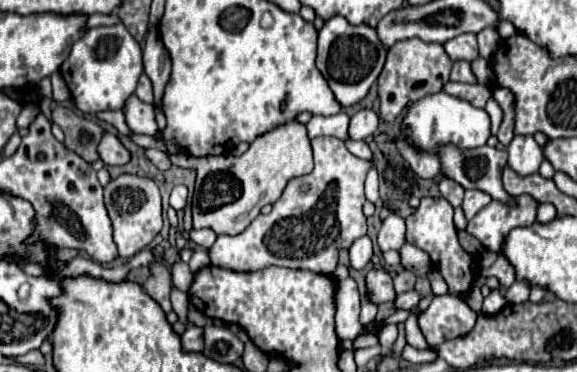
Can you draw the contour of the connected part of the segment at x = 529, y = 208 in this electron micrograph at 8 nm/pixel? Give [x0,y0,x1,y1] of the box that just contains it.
[467,195,539,253]

